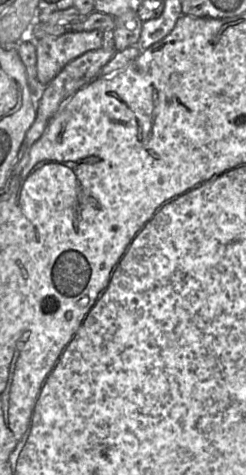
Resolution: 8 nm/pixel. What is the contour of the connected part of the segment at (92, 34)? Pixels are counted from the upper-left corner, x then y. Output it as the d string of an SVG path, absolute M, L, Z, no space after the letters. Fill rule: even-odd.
M81 31L81 32L67 32L57 37L46 37L39 40L33 40L36 48L36 70L37 80L47 85L50 83L61 70L71 61L84 53L102 48L103 31Z

